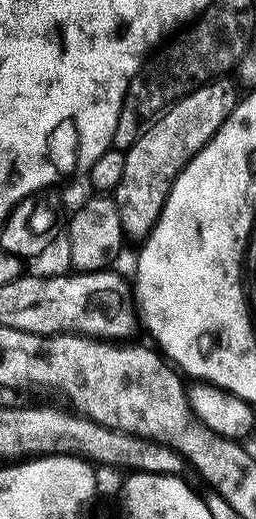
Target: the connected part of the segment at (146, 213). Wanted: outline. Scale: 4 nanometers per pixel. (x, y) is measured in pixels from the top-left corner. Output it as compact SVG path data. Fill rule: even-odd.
M217 76L205 86L178 99L126 151L126 172L114 191L114 197L120 203L122 228L129 239L143 240L148 237L154 224L160 219L176 177L215 134L223 131L224 121L238 101L237 83L232 83L230 79L228 76Z

